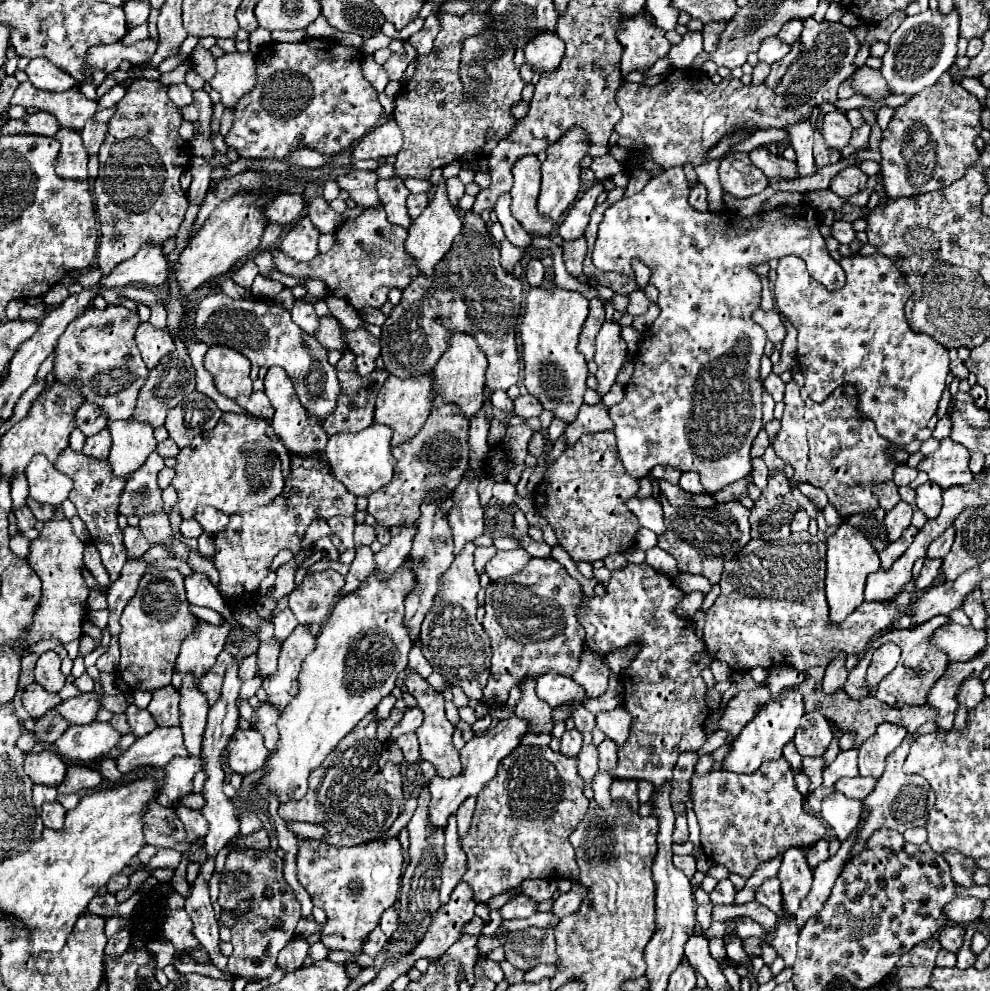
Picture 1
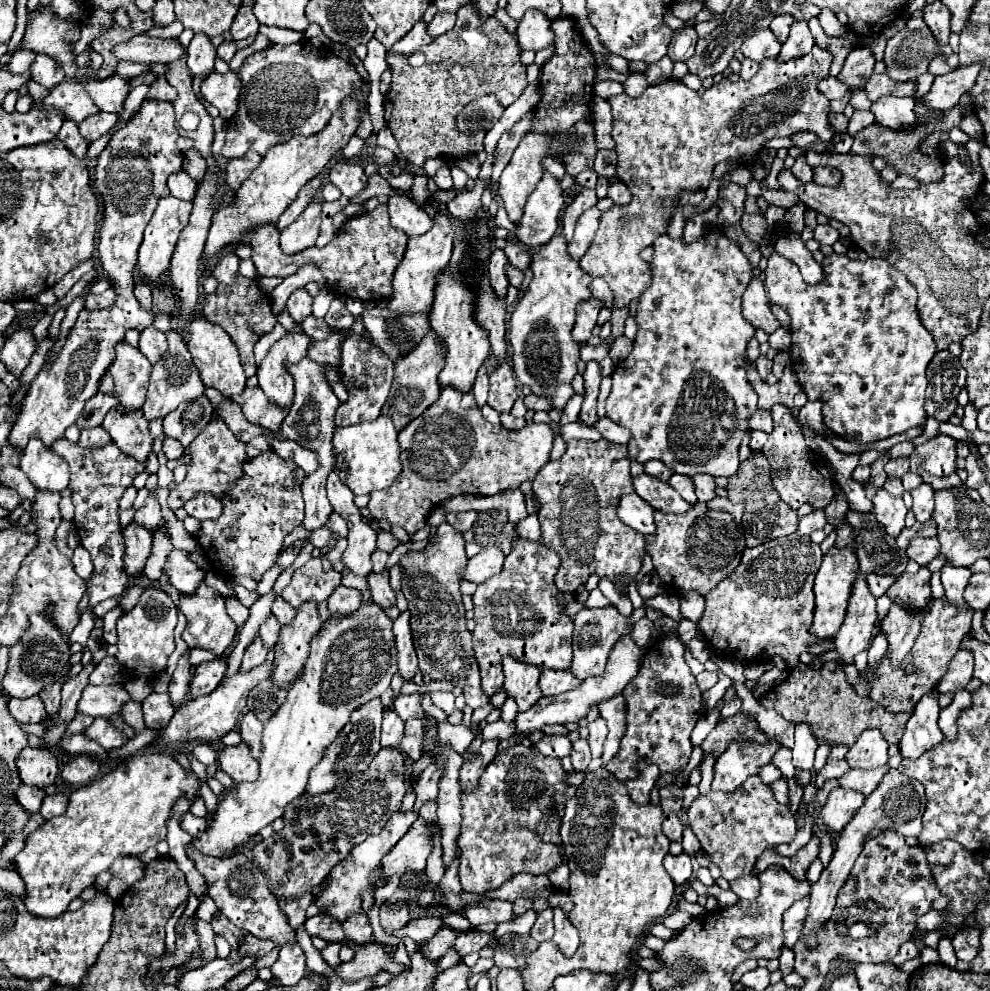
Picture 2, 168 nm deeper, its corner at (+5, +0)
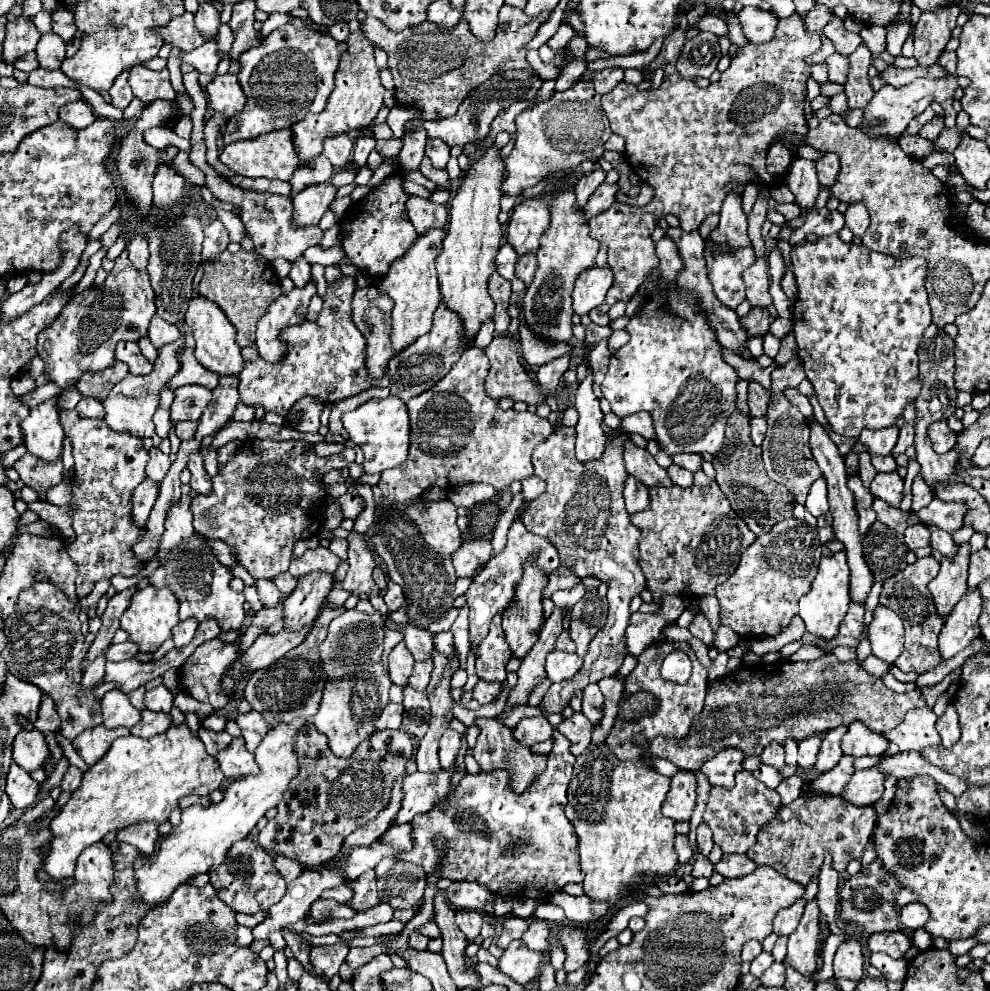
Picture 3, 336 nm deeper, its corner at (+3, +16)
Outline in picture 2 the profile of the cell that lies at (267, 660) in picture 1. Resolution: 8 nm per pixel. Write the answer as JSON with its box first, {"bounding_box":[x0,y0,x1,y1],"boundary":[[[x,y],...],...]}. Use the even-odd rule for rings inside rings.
{"bounding_box":[259,614,281,648],"boundary":[[[273,614],[259,626],[259,636],[263,638],[263,642],[265,642],[267,648],[275,646],[275,640],[279,636],[279,628],[281,628],[281,624],[279,624],[279,620]]]}

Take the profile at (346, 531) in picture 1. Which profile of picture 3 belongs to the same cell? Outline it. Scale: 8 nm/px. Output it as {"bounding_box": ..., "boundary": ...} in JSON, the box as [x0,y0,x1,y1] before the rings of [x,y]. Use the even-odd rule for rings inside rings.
{"bounding_box":[337,492,365,520],"boundary":[[[349,492],[343,494],[343,496],[339,496],[337,502],[339,502],[339,506],[341,506],[343,516],[345,516],[345,518],[351,518],[351,520],[355,520],[357,514],[359,514],[359,512],[363,510],[363,506],[365,506],[365,502],[363,502],[361,498],[357,498],[357,496],[349,494]]]}

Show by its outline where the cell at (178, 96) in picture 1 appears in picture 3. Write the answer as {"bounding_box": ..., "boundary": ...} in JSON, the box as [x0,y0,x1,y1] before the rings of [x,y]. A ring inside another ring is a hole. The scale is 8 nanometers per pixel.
{"bounding_box":[129,66,175,104],"boundary":[[[145,66],[131,68],[129,84],[133,88],[135,98],[139,98],[145,104],[151,104],[153,100],[175,100],[175,90],[169,82],[169,70],[163,68],[159,72],[149,70]]]}

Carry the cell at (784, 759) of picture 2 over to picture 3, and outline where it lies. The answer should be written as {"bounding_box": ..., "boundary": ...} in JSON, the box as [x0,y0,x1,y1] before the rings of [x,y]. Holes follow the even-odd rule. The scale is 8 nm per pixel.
{"bounding_box":[761,742,785,770],"boundary":[[[777,742],[769,744],[769,748],[765,748],[765,752],[761,754],[761,762],[781,770],[785,766],[785,750],[783,750],[783,746],[777,744]]]}

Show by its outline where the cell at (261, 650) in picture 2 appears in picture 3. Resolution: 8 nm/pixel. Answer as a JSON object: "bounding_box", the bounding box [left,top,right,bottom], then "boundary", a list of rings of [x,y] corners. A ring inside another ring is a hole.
{"bounding_box":[251,602,283,628],"boundary":[[[279,602],[275,608],[261,608],[261,610],[253,616],[251,624],[253,624],[253,626],[261,626],[261,628],[269,628],[271,624],[275,624],[275,622],[281,620],[281,618],[283,618],[283,610],[281,610],[281,602]]]}

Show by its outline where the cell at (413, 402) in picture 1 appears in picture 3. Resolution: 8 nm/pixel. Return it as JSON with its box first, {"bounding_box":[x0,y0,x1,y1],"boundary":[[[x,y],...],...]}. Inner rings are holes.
{"bounding_box":[389,302,467,402],"boundary":[[[441,302],[433,314],[433,328],[425,336],[417,338],[413,344],[409,344],[409,348],[405,348],[405,352],[401,352],[401,356],[395,356],[389,360],[391,394],[407,402],[413,396],[419,396],[421,392],[433,388],[451,370],[451,366],[459,360],[461,352],[467,348],[461,344],[461,334],[463,334],[463,326],[461,326],[459,316],[455,316],[455,312],[451,312],[445,306],[445,302]]]}

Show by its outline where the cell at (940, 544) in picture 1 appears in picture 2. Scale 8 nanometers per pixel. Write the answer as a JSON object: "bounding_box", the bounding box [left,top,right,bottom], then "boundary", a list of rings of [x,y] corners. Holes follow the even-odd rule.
{"bounding_box":[907,538,939,566],"boundary":[[[913,538],[907,546],[907,556],[915,560],[919,566],[925,566],[939,554],[939,540],[927,540],[927,538]]]}

